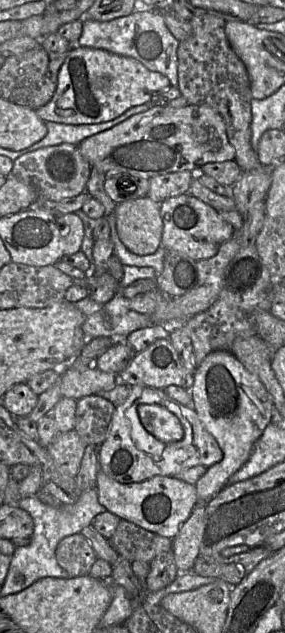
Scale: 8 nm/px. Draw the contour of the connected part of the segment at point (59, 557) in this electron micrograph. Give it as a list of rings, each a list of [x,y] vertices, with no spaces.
[[[80,533],[63,538],[56,548],[55,556],[58,565],[70,577],[89,574],[98,558],[90,542]]]

